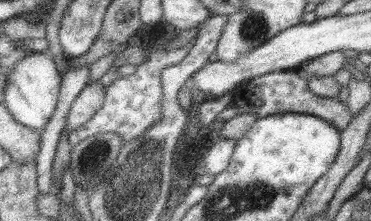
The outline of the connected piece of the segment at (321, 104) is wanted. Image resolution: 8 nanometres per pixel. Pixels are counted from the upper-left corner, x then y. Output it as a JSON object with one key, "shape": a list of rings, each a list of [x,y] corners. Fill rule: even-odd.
{"shape":[[[288,70],[273,71],[252,77],[241,82],[234,90],[235,107],[240,113],[255,114],[257,117],[273,115],[275,113],[295,112],[311,114],[341,132],[350,123],[352,118],[348,107],[335,98],[326,98],[315,95],[307,89],[306,79],[301,79],[295,72]]]}

